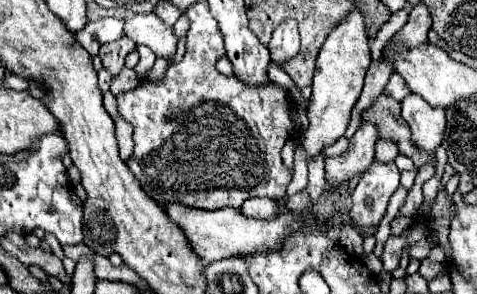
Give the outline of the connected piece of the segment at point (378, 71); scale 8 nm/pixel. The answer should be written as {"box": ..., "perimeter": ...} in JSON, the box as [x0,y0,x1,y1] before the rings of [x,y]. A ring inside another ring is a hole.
{"box":[344,60,392,138],"perimeter":[[[380,60],[380,64],[370,66],[366,82],[364,82],[364,90],[360,94],[360,100],[352,108],[352,118],[350,118],[350,124],[344,132],[344,138],[350,138],[362,126],[362,112],[372,104],[372,100],[376,100],[382,94],[390,74],[392,74],[392,68],[386,64],[386,60]]]}

